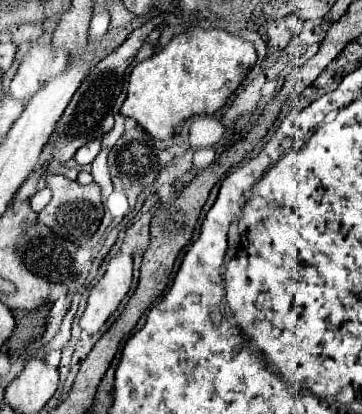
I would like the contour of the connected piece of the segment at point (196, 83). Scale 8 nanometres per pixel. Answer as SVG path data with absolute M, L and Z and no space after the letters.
M189 28L175 36L161 52L139 62L131 70L127 100L121 106L121 114L135 118L153 138L167 140L187 118L195 114L213 114L223 108L255 62L257 52L251 42L221 28Z

